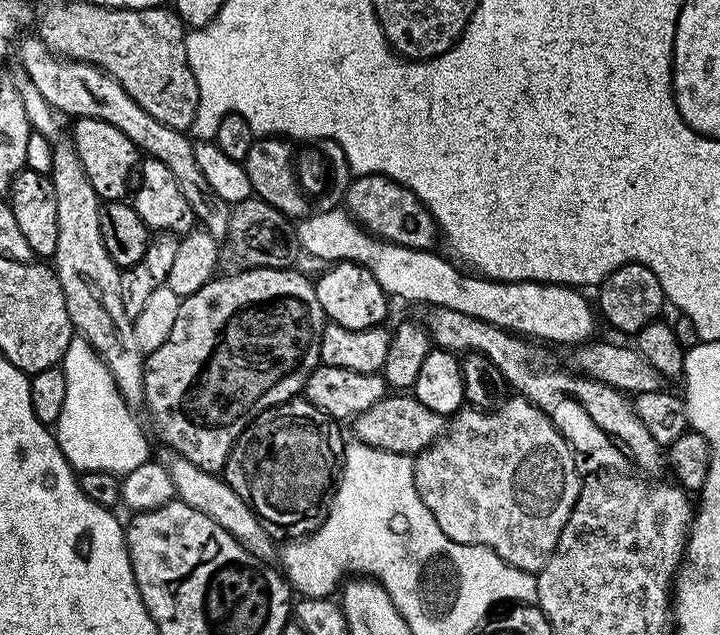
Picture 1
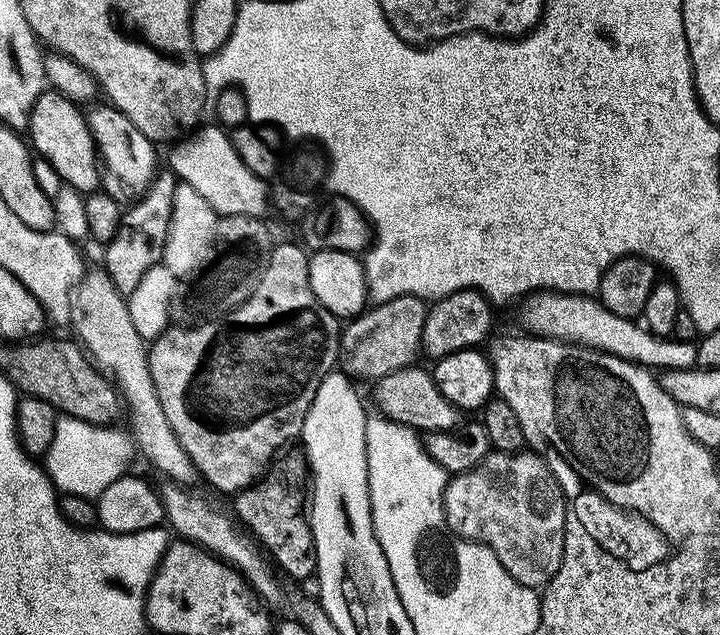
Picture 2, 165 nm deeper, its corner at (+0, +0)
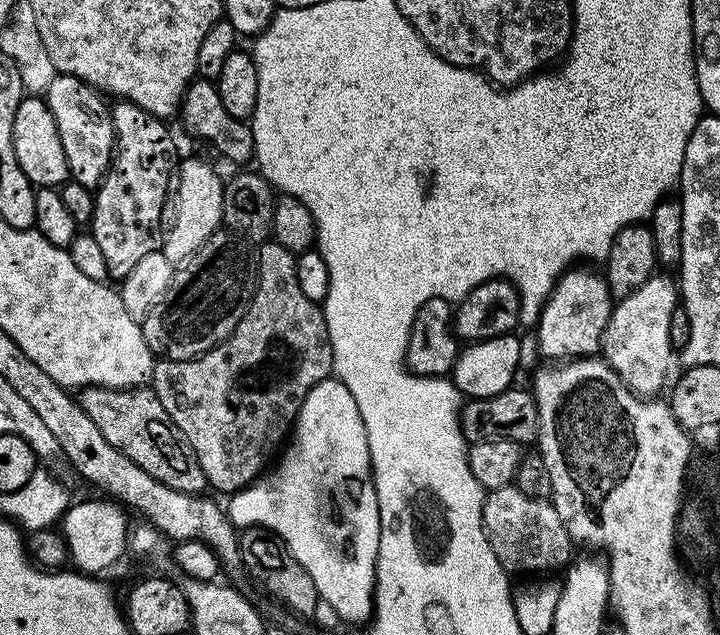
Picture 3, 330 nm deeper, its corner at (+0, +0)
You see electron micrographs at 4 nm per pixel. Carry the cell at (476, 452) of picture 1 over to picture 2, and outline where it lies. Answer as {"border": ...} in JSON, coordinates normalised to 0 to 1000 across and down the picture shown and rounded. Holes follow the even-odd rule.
{"border":[[[688,709],[679,712],[676,721],[664,734],[658,734],[650,743],[635,743],[621,757],[617,775],[617,806],[618,819],[629,836],[643,849],[656,850],[661,857],[672,857],[688,872],[692,885],[697,885],[700,896],[725,923],[750,929],[764,917],[764,910],[769,910],[769,904],[775,904],[775,891],[781,885],[783,871],[783,825],[789,820],[790,802],[786,798],[783,773],[779,772],[776,759],[769,753],[754,718],[747,718],[738,709],[721,709],[713,713]]]}

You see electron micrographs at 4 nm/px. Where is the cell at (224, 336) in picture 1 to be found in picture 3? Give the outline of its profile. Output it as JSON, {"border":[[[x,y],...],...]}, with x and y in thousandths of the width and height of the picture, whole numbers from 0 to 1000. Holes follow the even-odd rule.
{"border":[[[367,381],[363,383],[358,391],[356,461],[350,465],[350,479],[344,485],[344,493],[333,502],[331,513],[303,546],[293,548],[292,553],[283,554],[278,561],[271,561],[267,567],[218,565],[213,576],[208,609],[211,616],[217,619],[219,633],[225,633],[231,652],[236,652],[239,668],[246,680],[256,688],[267,717],[271,718],[275,728],[275,734],[281,734],[281,746],[289,754],[289,769],[294,772],[301,769],[306,775],[321,778],[335,775],[336,770],[344,767],[346,762],[351,761],[351,757],[368,742],[369,732],[367,732],[367,729],[369,729],[372,723],[375,723],[374,726],[379,723],[378,710],[381,710],[383,704],[388,707],[390,701],[396,698],[403,676],[410,669],[411,658],[417,652],[417,641],[425,627],[425,620],[431,620],[433,609],[457,597],[461,591],[461,542],[456,535],[456,515],[450,506],[450,493],[446,480],[438,479],[431,469],[425,469],[425,463],[419,463],[419,457],[414,450],[411,403],[397,387],[382,381]]]}

